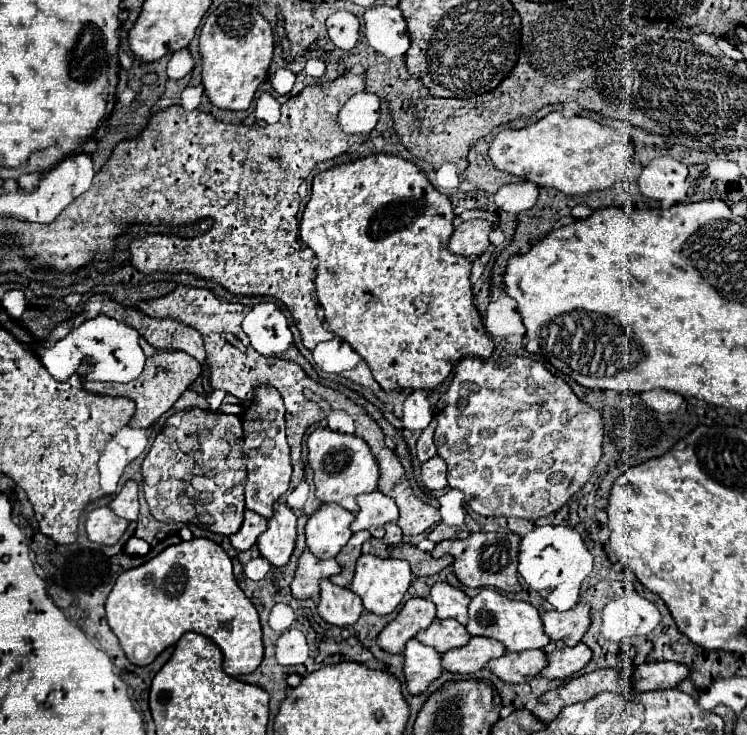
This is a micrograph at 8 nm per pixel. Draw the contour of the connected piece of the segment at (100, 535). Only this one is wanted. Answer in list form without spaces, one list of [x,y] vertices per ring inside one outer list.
[[[104,506],[104,508],[96,508],[88,514],[88,520],[86,520],[86,532],[88,532],[88,538],[92,542],[98,542],[98,544],[106,544],[106,546],[112,546],[120,540],[120,536],[126,532],[128,528],[128,520],[116,516],[112,512],[112,508]]]

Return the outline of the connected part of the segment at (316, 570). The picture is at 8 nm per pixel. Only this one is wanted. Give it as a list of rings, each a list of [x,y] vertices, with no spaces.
[[[308,548],[302,552],[296,568],[296,578],[292,580],[292,596],[294,598],[316,598],[320,588],[318,582],[324,578],[324,560],[316,558]]]

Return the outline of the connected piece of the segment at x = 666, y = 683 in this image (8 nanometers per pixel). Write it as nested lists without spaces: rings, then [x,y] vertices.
[[[646,662],[636,668],[632,684],[636,692],[676,688],[688,676],[688,672],[688,666],[678,662]]]

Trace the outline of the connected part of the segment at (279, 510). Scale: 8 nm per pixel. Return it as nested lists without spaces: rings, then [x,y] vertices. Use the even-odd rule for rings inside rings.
[[[276,502],[274,516],[268,520],[268,528],[266,532],[262,532],[256,546],[272,566],[280,568],[290,560],[294,542],[296,542],[296,516],[284,502]]]

